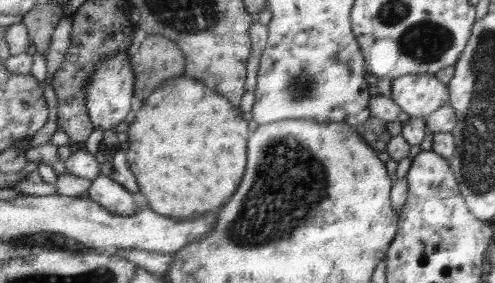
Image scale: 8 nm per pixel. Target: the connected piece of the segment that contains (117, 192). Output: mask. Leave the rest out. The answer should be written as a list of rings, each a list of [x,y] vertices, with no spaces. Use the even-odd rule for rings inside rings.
[[[102,173],[92,180],[86,192],[93,201],[119,215],[129,215],[139,207],[134,202],[135,195],[126,186]]]

